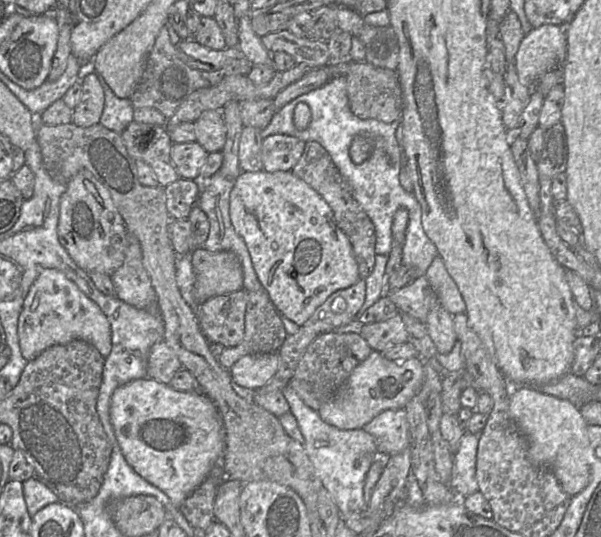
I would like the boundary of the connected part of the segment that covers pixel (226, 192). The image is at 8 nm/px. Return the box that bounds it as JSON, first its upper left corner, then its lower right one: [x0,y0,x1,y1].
[195,172,265,292]

